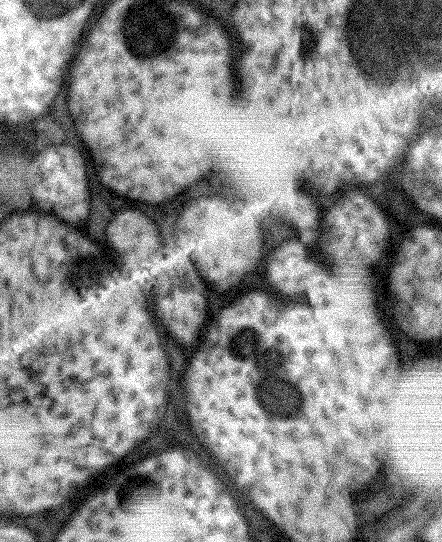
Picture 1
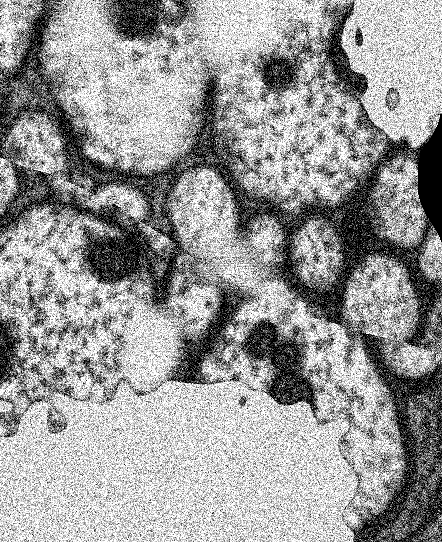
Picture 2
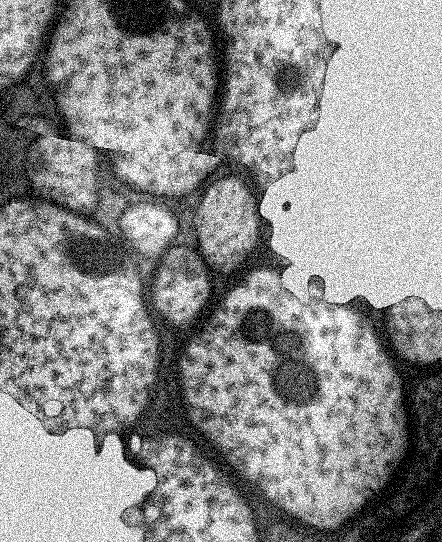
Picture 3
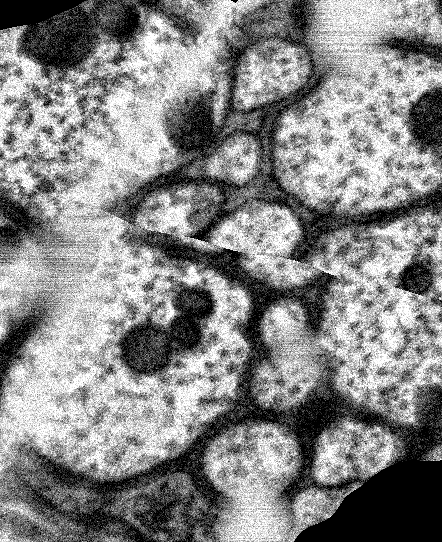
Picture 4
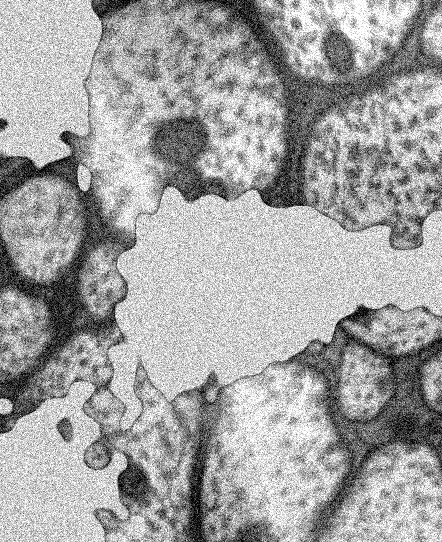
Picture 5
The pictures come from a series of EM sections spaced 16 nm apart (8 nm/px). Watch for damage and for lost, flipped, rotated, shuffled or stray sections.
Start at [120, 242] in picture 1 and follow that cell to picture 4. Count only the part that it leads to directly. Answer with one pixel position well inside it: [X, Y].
[234, 163]

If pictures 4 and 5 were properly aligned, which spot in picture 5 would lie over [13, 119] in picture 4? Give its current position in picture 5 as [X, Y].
[425, 154]

